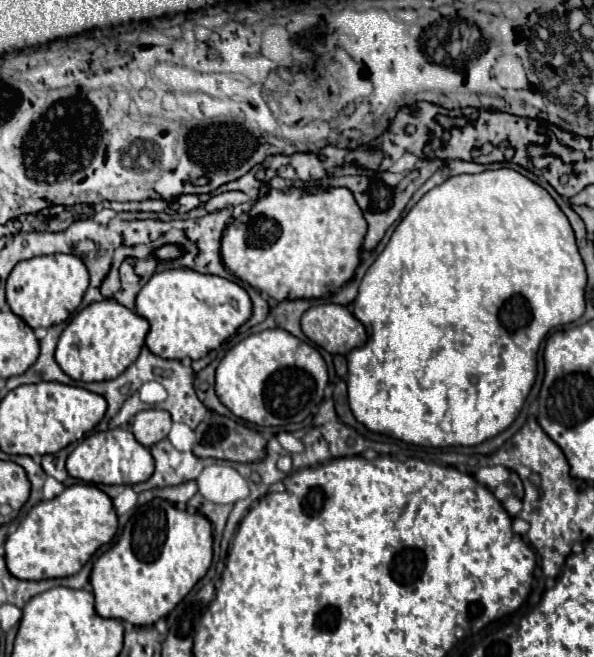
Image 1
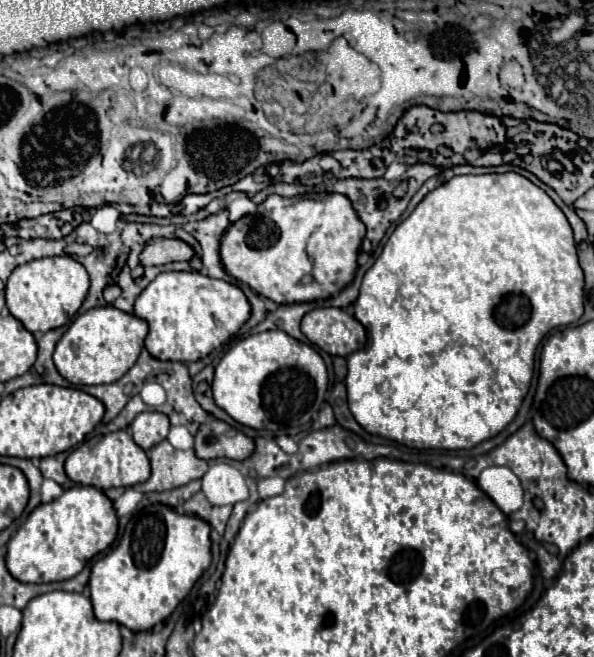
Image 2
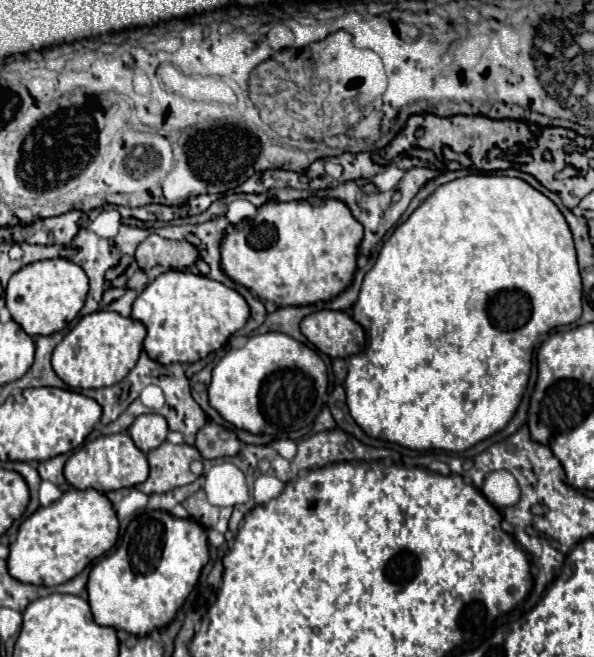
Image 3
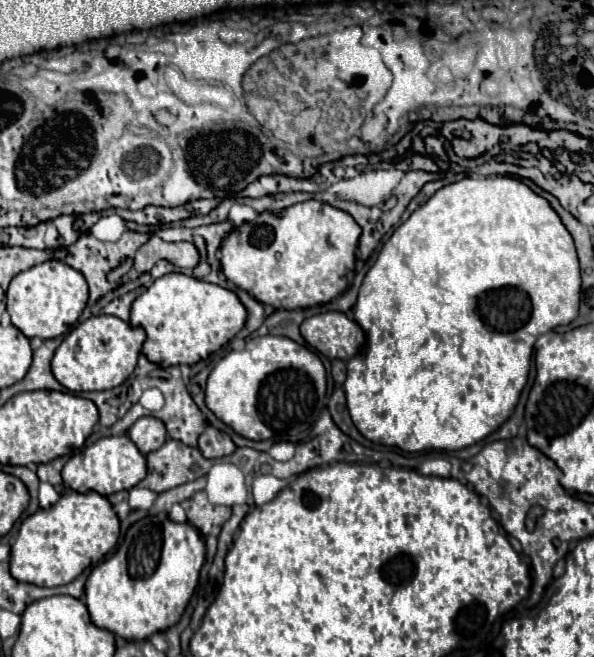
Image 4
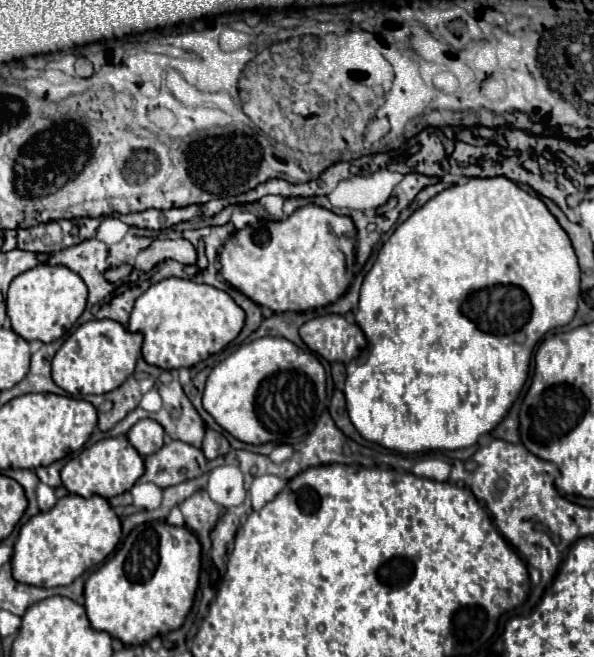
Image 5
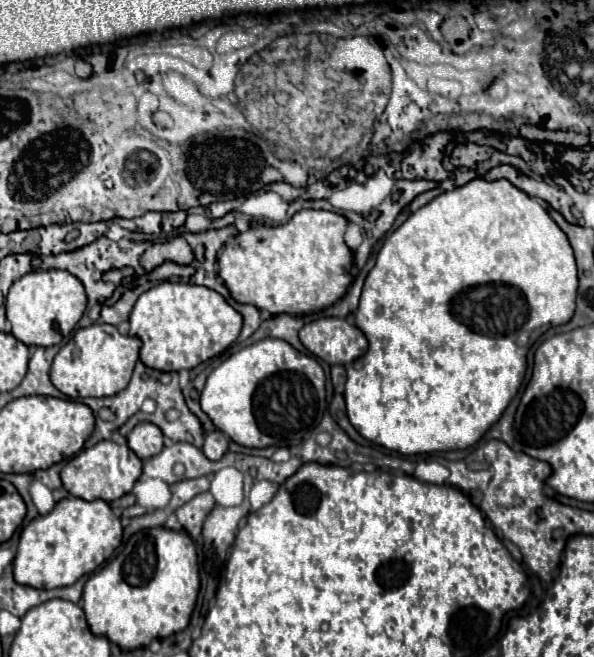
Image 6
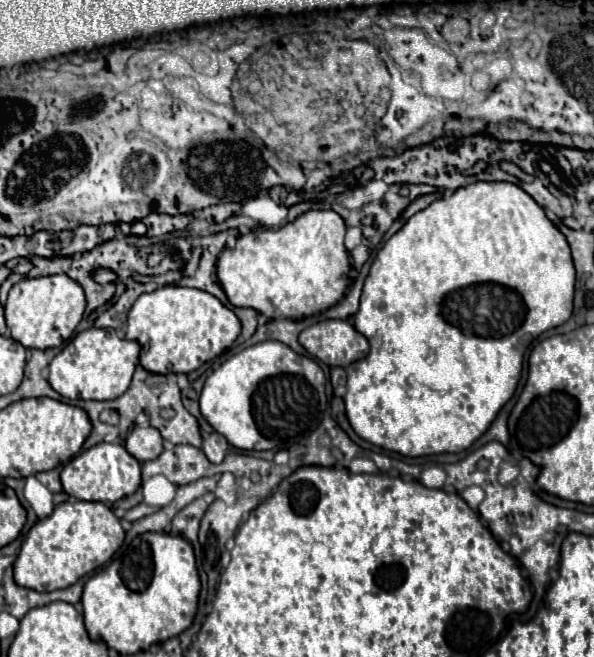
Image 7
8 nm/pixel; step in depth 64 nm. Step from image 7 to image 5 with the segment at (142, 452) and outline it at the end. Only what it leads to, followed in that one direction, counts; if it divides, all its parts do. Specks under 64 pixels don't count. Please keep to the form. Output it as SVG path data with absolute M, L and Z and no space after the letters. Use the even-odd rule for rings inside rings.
M150 418L136 422L126 436L140 456L156 454L164 446L164 430Z

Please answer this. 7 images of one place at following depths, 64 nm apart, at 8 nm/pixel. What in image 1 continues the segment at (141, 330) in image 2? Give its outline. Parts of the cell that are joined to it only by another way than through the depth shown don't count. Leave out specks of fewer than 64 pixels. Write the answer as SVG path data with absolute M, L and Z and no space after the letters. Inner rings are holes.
M116 300L94 302L80 310L56 346L56 362L64 374L76 382L106 382L120 376L140 354L148 334L148 320L116 304Z

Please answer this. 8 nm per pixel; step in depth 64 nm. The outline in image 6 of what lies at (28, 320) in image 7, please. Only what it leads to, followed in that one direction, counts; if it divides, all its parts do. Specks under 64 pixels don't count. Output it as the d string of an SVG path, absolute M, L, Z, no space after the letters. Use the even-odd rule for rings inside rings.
M38 270L18 278L6 296L6 318L12 324L12 336L26 346L56 346L70 336L86 310L82 282L64 270Z

